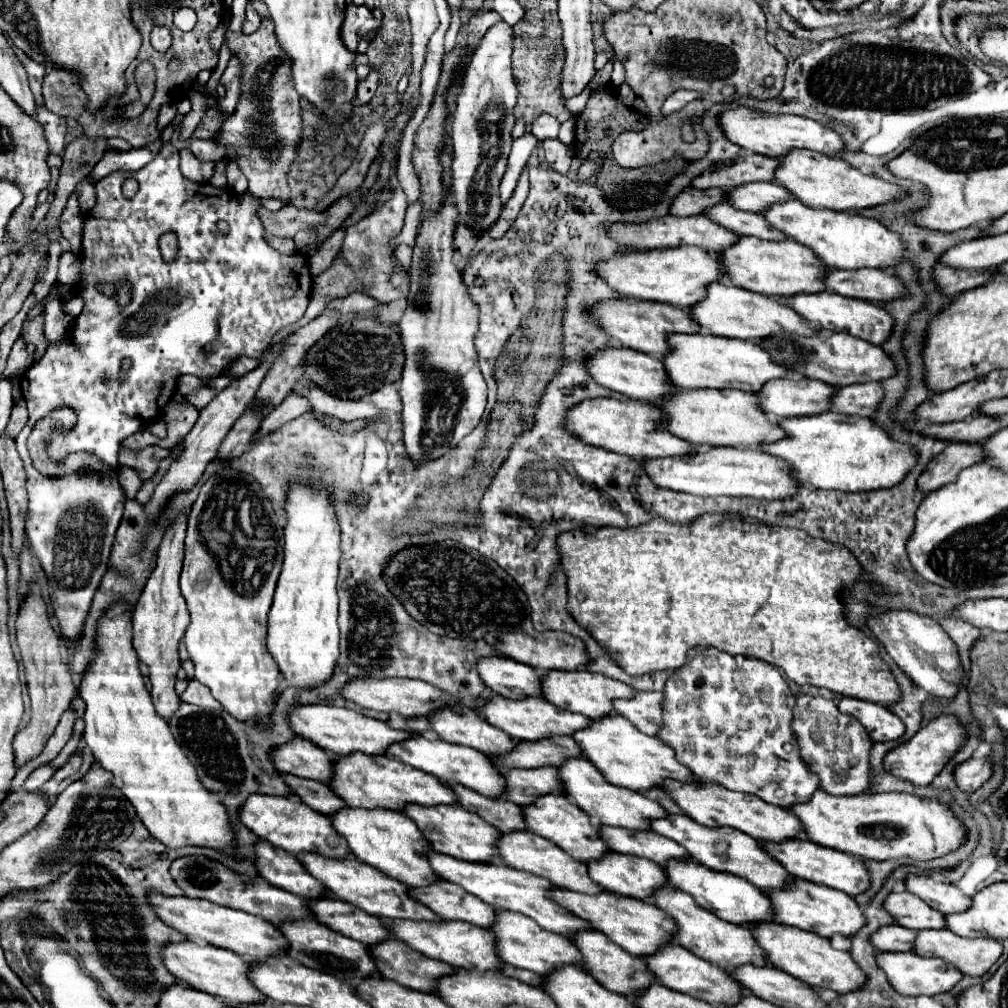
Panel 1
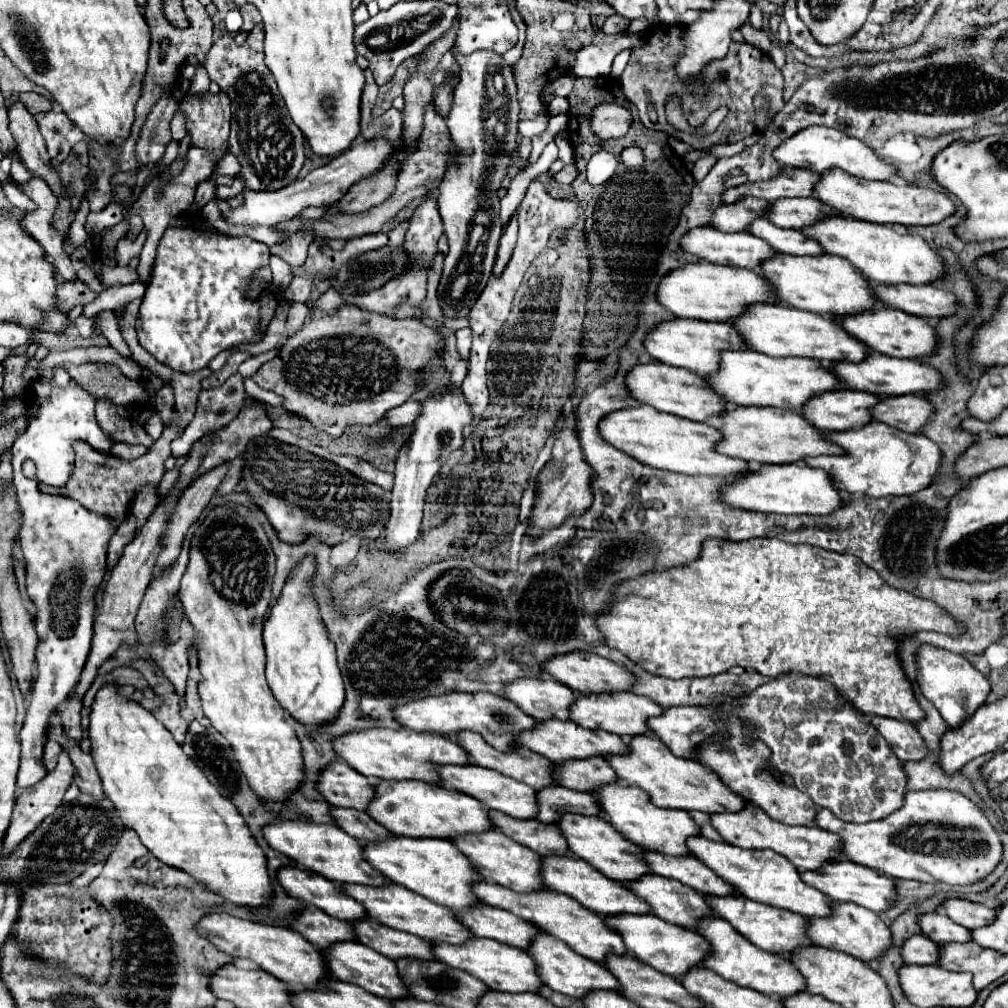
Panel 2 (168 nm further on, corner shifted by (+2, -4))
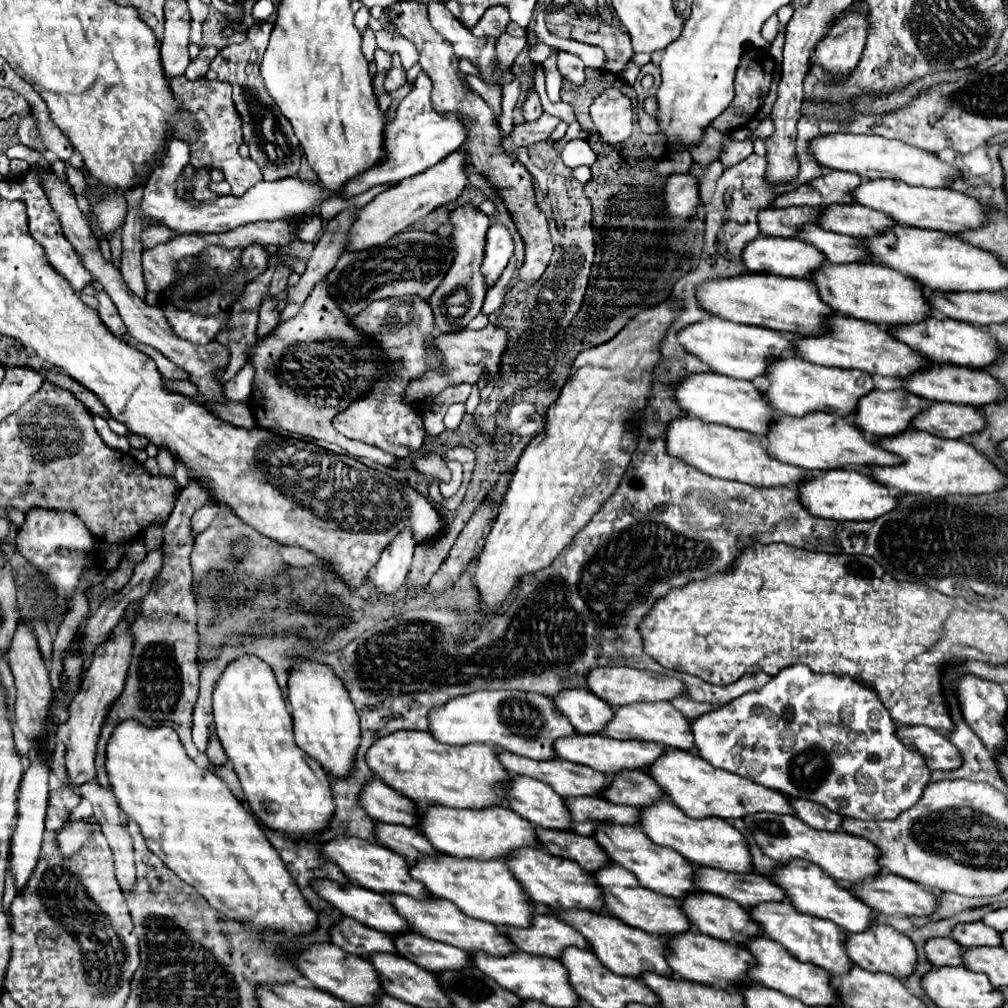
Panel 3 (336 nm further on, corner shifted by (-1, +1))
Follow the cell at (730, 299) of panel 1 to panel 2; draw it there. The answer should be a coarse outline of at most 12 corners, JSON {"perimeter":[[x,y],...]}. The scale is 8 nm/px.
{"perimeter":[[768,303],[734,327],[754,351],[834,365],[868,345],[830,315]]}

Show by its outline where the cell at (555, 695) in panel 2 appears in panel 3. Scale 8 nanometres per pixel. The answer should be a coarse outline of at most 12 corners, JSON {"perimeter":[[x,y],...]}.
{"perimeter":[[589,690],[551,700],[577,732],[601,732],[613,708]]}

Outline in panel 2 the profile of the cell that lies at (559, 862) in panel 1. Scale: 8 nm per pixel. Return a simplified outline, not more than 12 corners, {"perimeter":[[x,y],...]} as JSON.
{"perimeter":[[542,859],[550,889],[604,917],[650,915],[626,885],[582,859]]}

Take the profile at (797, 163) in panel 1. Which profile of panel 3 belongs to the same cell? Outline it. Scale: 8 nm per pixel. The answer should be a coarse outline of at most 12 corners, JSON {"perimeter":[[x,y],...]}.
{"perimeter":[[863,180],[861,206],[897,224],[961,232],[985,222],[981,204],[947,188]]}

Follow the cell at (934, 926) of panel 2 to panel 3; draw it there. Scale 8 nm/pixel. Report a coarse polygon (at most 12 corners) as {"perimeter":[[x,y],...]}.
{"perimeter":[[983,922],[957,924],[951,938],[963,948],[999,946],[997,930]]}

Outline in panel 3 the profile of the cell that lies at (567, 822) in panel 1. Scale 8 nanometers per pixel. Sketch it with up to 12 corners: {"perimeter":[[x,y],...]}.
{"perimeter":[[599,824],[593,838],[641,886],[683,898],[693,864],[639,828]]}

